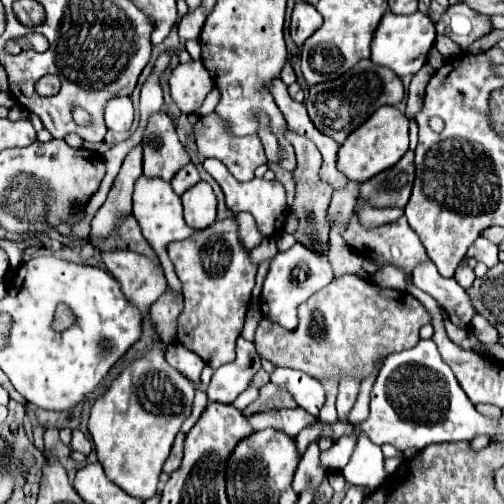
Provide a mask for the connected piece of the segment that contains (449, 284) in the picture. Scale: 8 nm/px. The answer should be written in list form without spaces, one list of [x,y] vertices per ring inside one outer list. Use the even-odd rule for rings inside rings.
[[[431,259],[415,265],[413,269],[413,283],[429,293],[447,313],[453,325],[467,329],[471,317],[475,315],[475,309],[471,307],[471,301],[465,293],[465,289],[455,279],[443,279],[437,273],[437,267]]]

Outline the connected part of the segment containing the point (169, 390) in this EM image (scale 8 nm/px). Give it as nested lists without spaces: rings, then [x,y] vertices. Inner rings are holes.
[[[155,341],[149,351],[132,361],[95,401],[89,417],[89,433],[97,447],[99,463],[107,477],[137,499],[157,495],[159,473],[169,457],[181,423],[191,413],[195,389],[165,361],[165,343]]]

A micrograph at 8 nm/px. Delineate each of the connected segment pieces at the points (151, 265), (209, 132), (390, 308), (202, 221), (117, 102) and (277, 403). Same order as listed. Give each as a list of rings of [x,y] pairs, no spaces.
[[[105,251],[103,261],[107,271],[119,281],[123,295],[127,295],[141,315],[147,315],[149,307],[167,287],[159,261],[151,261],[131,251]]]
[[[215,113],[199,119],[193,125],[193,133],[195,133],[195,143],[197,149],[203,157],[215,157],[219,161],[223,161],[227,165],[227,169],[233,173],[235,179],[239,181],[249,181],[251,177],[255,177],[255,169],[263,163],[267,163],[267,157],[263,153],[263,145],[259,141],[257,135],[249,135],[249,137],[233,137],[227,127],[223,127],[223,123],[219,123],[219,117]]]
[[[343,275],[333,279],[329,285],[319,289],[311,299],[299,305],[298,316],[300,318],[295,331],[281,329],[279,325],[263,317],[255,331],[255,347],[257,353],[263,359],[271,361],[275,367],[299,369],[315,379],[321,379],[327,373],[335,373],[339,379],[343,371],[351,371],[351,373],[359,371],[361,379],[365,379],[373,371],[377,359],[387,357],[401,349],[411,349],[419,341],[419,329],[431,323],[429,311],[413,295],[395,289],[381,289],[357,275]]]
[[[199,181],[181,195],[185,207],[185,223],[193,229],[209,227],[217,217],[217,197],[209,183]]]
[[[129,97],[111,99],[105,107],[105,123],[111,131],[129,131],[133,123],[133,105]]]
[[[267,383],[259,389],[259,399],[253,401],[245,411],[249,415],[253,415],[255,411],[271,411],[275,407],[297,407],[297,403],[281,387],[277,387],[273,383]]]

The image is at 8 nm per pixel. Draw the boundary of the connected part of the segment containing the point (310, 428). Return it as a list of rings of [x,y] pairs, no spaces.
[[[315,421],[313,425],[307,425],[297,437],[295,437],[295,441],[297,441],[297,447],[299,447],[299,453],[305,453],[305,449],[307,449],[307,445],[311,443],[311,441],[315,441],[321,433],[323,433],[323,429],[325,429],[327,425],[323,423],[323,421]]]

